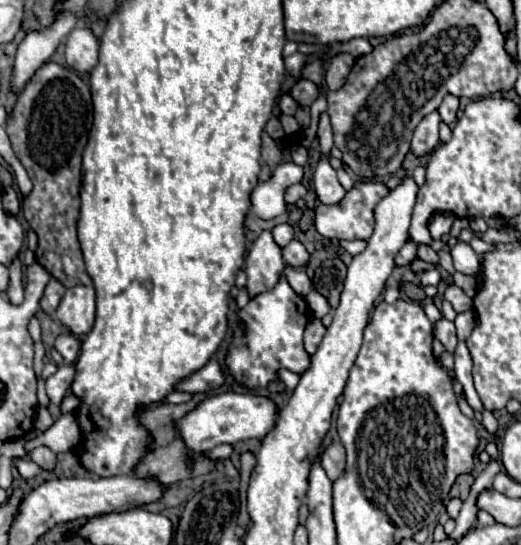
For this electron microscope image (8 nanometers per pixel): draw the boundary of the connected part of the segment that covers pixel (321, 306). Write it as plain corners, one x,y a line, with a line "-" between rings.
311,290
311,292
305,296
305,300
307,300
309,308
313,310
313,316
315,316
315,318
323,318
325,314
331,312
331,306
329,306
327,298
323,298
323,294
319,294
317,290

